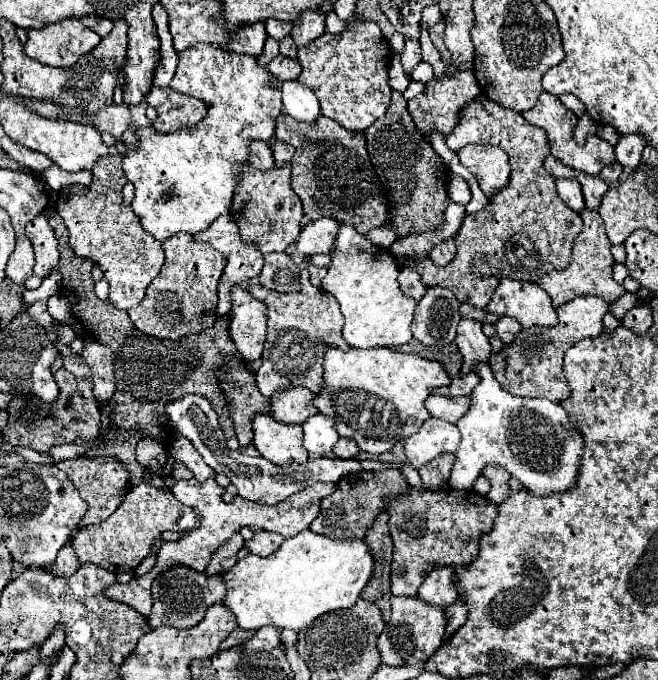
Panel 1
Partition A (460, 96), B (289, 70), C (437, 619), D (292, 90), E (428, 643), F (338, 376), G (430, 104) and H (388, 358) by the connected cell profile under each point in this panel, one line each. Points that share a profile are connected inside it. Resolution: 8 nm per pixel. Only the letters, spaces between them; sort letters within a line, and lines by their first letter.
A G
B
C E
D
F H

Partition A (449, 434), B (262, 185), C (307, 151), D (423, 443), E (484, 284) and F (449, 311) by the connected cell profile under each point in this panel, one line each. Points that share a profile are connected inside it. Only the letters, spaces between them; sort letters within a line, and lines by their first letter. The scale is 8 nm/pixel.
A D
B
C
E
F

